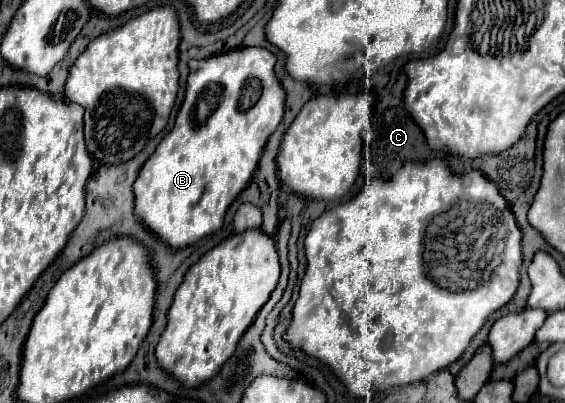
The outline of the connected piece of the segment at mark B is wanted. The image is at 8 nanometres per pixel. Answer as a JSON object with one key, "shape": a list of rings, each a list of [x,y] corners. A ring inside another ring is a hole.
{"shape":[[[240,47],[240,49],[234,49],[234,51],[228,51],[228,53],[218,53],[218,55],[212,55],[208,59],[202,59],[202,61],[190,61],[188,67],[190,67],[190,75],[188,75],[188,81],[186,81],[186,95],[184,95],[184,103],[178,111],[178,117],[174,121],[174,127],[172,131],[160,141],[160,145],[156,147],[156,151],[150,155],[150,159],[144,163],[144,167],[140,169],[140,175],[134,183],[134,195],[136,195],[136,215],[168,245],[172,245],[174,249],[182,249],[182,247],[188,247],[196,241],[200,241],[202,237],[206,235],[212,235],[214,231],[218,231],[222,227],[222,219],[226,215],[226,209],[230,207],[230,203],[238,197],[238,193],[248,185],[248,181],[252,179],[252,173],[258,165],[258,159],[262,155],[262,149],[268,141],[268,137],[274,133],[274,129],[278,127],[278,123],[282,121],[282,115],[284,115],[284,89],[280,85],[280,81],[276,79],[276,73],[274,73],[274,55],[262,47]]]}

